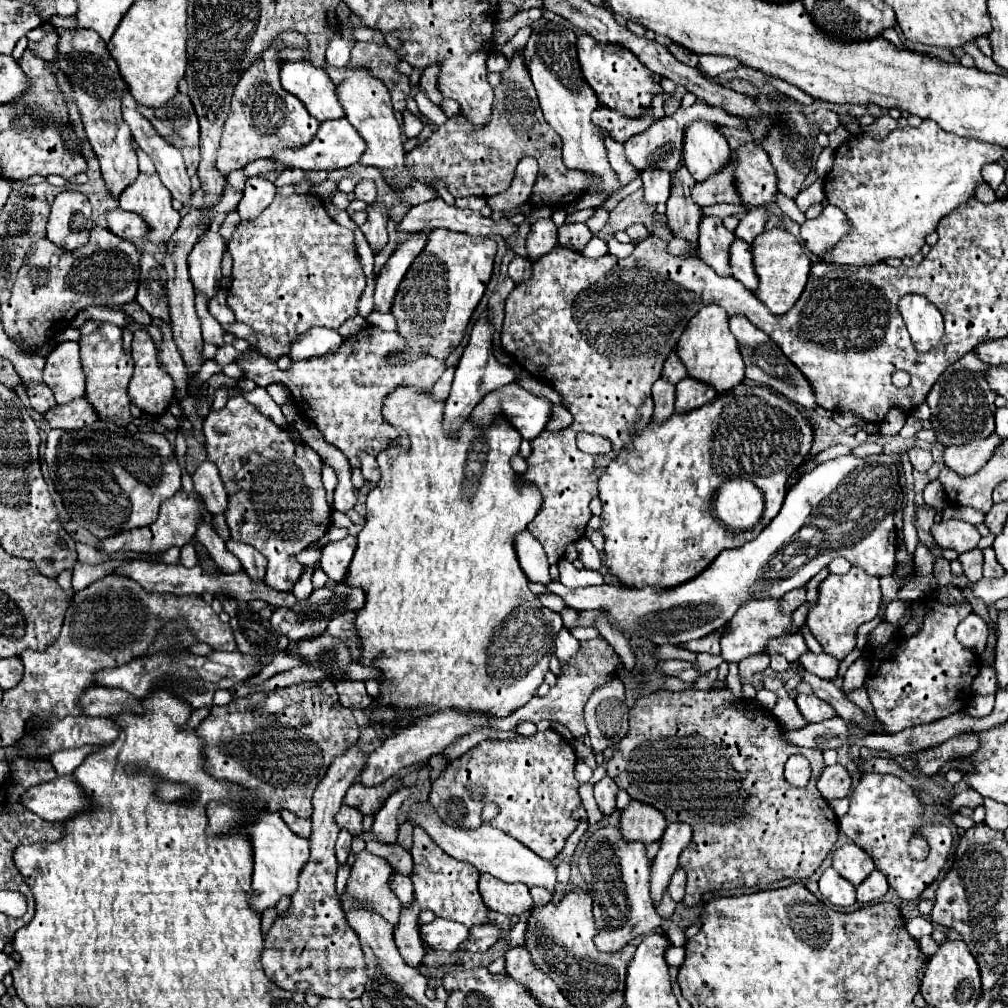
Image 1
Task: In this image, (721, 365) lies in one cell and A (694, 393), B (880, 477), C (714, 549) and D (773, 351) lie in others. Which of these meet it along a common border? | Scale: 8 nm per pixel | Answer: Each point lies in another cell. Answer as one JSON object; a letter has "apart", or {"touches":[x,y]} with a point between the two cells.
{"A":{"touches":[704,381]},"B":"apart","C":{"touches":[730,388]},"D":{"touches":[738,346]}}

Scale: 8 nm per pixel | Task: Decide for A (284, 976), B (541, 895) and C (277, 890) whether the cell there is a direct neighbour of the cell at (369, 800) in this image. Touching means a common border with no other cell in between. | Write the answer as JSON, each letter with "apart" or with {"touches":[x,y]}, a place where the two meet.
{"A":{"touches":[346,790]},"B":"apart","C":"apart"}

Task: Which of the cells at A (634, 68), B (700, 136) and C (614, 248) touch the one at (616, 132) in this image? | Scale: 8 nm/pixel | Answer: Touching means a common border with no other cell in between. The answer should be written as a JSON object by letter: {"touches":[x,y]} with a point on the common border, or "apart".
{"A":{"touches":[625,114]},"B":"apart","C":"apart"}

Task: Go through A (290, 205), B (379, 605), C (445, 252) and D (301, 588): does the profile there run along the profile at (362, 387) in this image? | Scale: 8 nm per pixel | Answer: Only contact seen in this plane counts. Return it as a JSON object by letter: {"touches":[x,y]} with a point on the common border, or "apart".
{"A":{"touches":[266,357]},"B":{"touches":[383,400]},"C":{"touches":[421,351]},"D":"apart"}

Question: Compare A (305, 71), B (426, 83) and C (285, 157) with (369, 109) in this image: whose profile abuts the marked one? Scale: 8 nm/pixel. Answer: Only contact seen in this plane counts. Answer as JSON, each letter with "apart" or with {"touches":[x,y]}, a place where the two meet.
{"A":{"touches":[339,102]},"B":"apart","C":{"touches":[359,135]}}

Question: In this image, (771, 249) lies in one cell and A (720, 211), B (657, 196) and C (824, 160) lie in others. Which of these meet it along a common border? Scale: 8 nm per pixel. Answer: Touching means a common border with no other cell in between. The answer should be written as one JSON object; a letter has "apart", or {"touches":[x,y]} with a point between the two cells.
{"A":"apart","B":"apart","C":"apart"}

